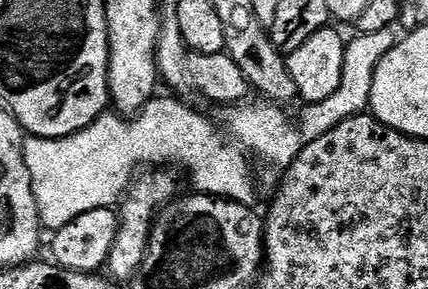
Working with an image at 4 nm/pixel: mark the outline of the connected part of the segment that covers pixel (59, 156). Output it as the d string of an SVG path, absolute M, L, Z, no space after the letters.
M398 22L377 30L375 34L361 32L353 35L353 40L349 39L344 49L342 82L338 82L338 90L322 102L304 104L300 128L277 103L244 102L225 111L228 112L224 116L227 136L198 109L172 96L157 94L131 118L105 114L82 131L57 140L29 135L24 142L24 157L30 170L36 205L40 208L41 225L55 230L66 226L66 222L74 222L74 218L78 218L78 214L86 214L86 210L119 205L129 184L145 166L177 164L188 171L197 193L255 205L256 184L252 181L248 156L257 156L279 170L287 170L305 144L322 138L322 134L330 134L330 130L334 130L338 122L346 122L346 118L365 115L372 103L378 62L382 62L382 58L386 58L386 54L394 50L405 35L405 28Z

